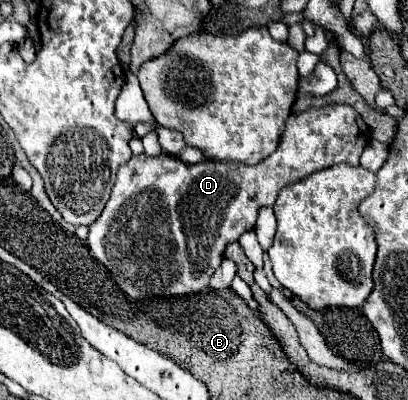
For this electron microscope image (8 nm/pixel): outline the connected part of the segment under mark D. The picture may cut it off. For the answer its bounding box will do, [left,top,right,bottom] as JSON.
[88,106,368,300]

